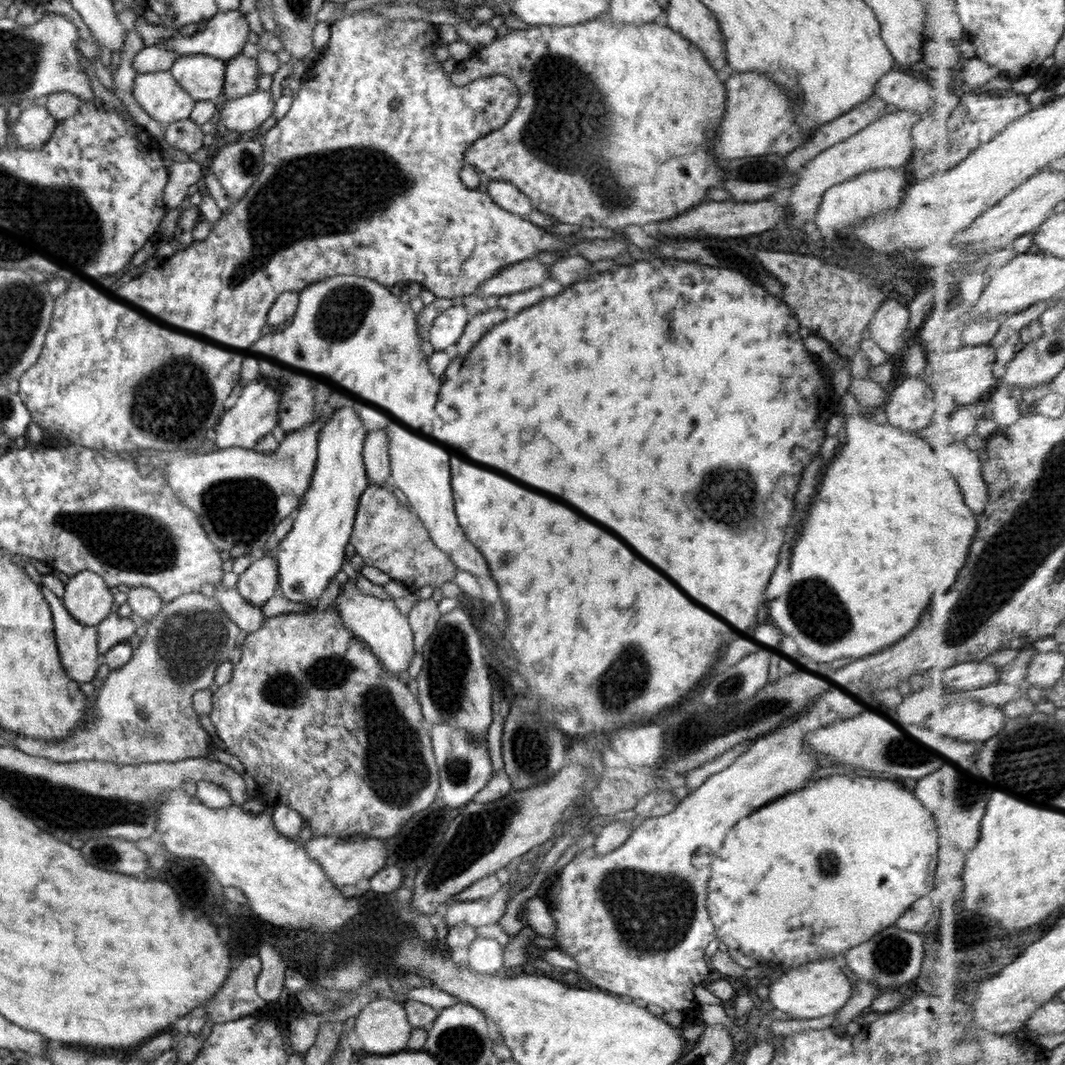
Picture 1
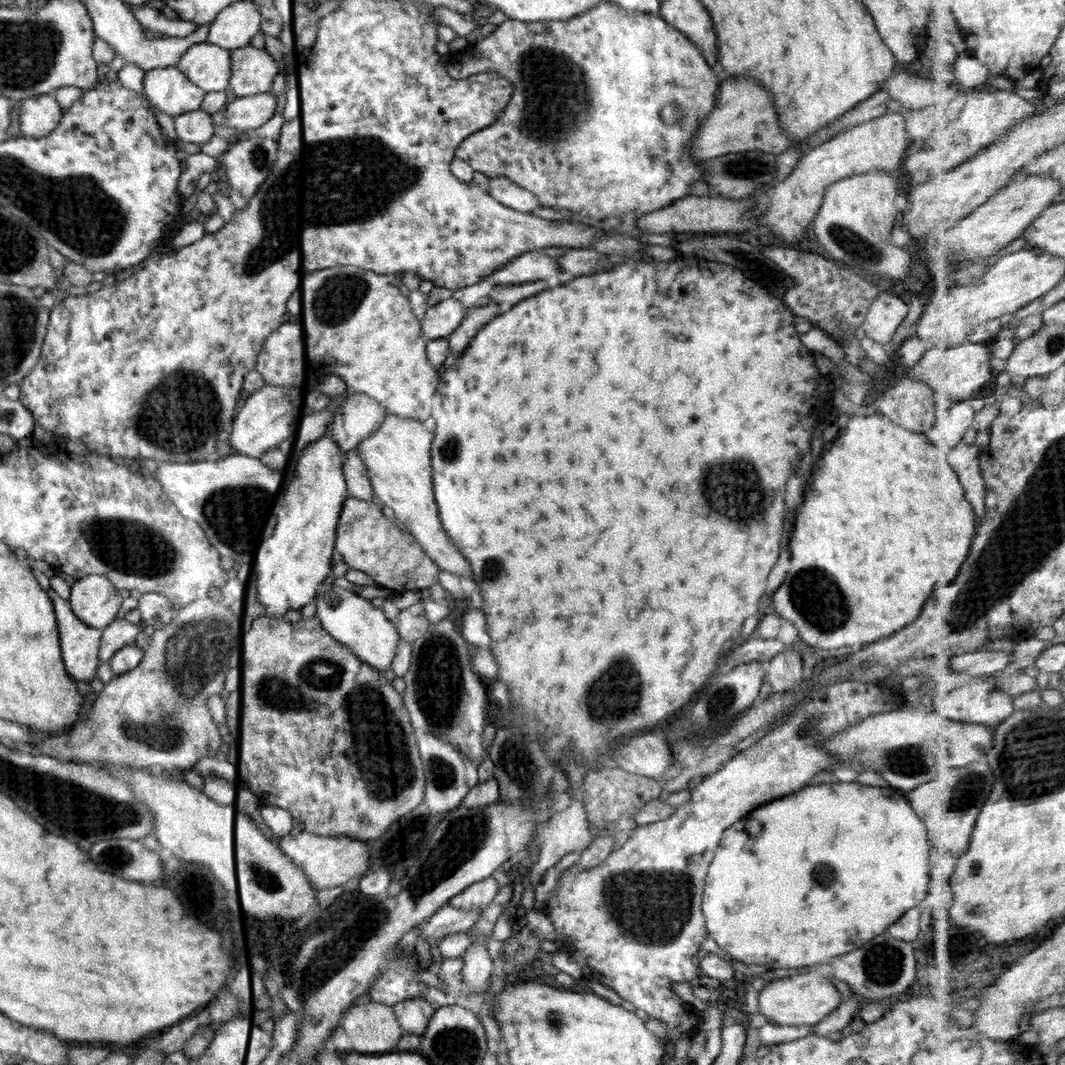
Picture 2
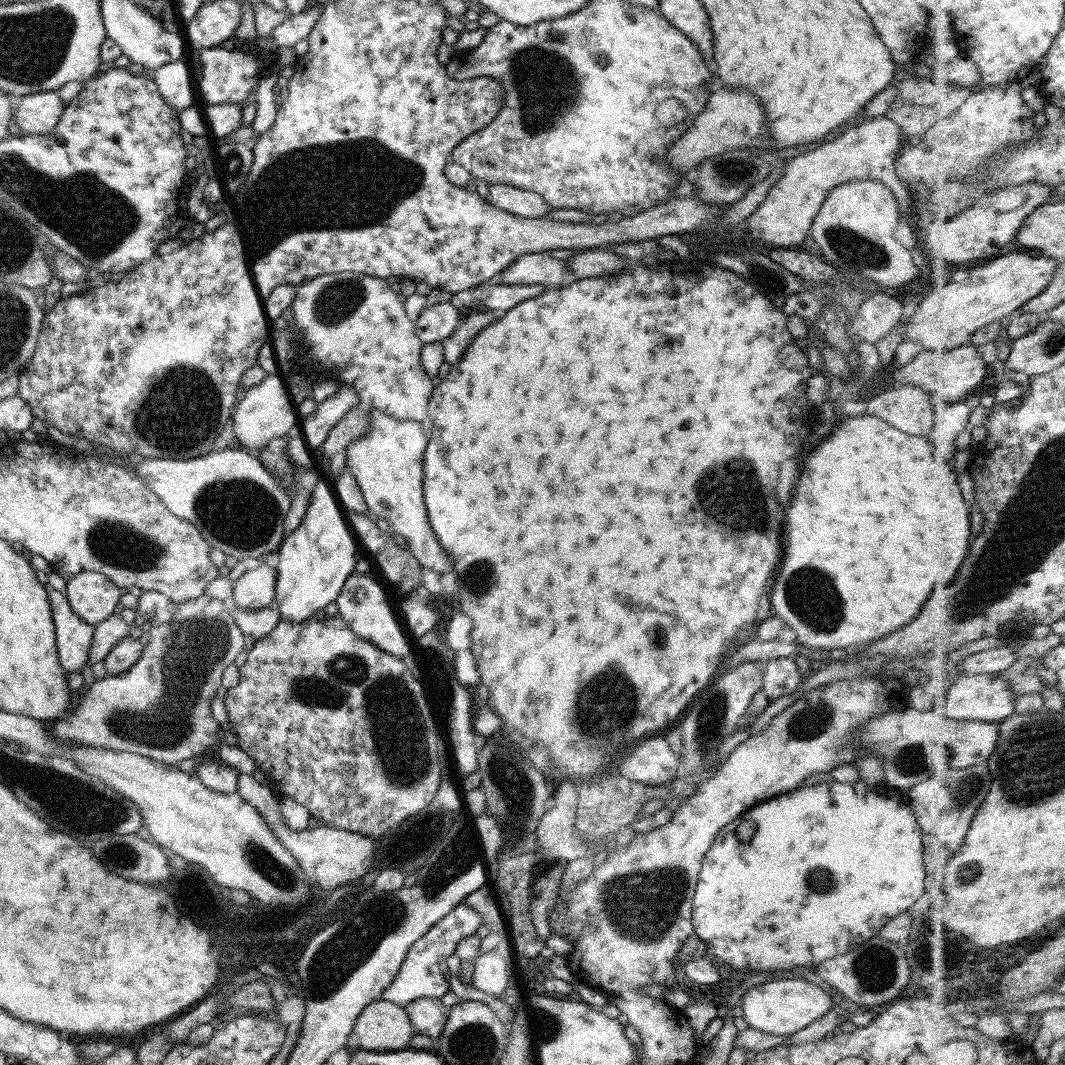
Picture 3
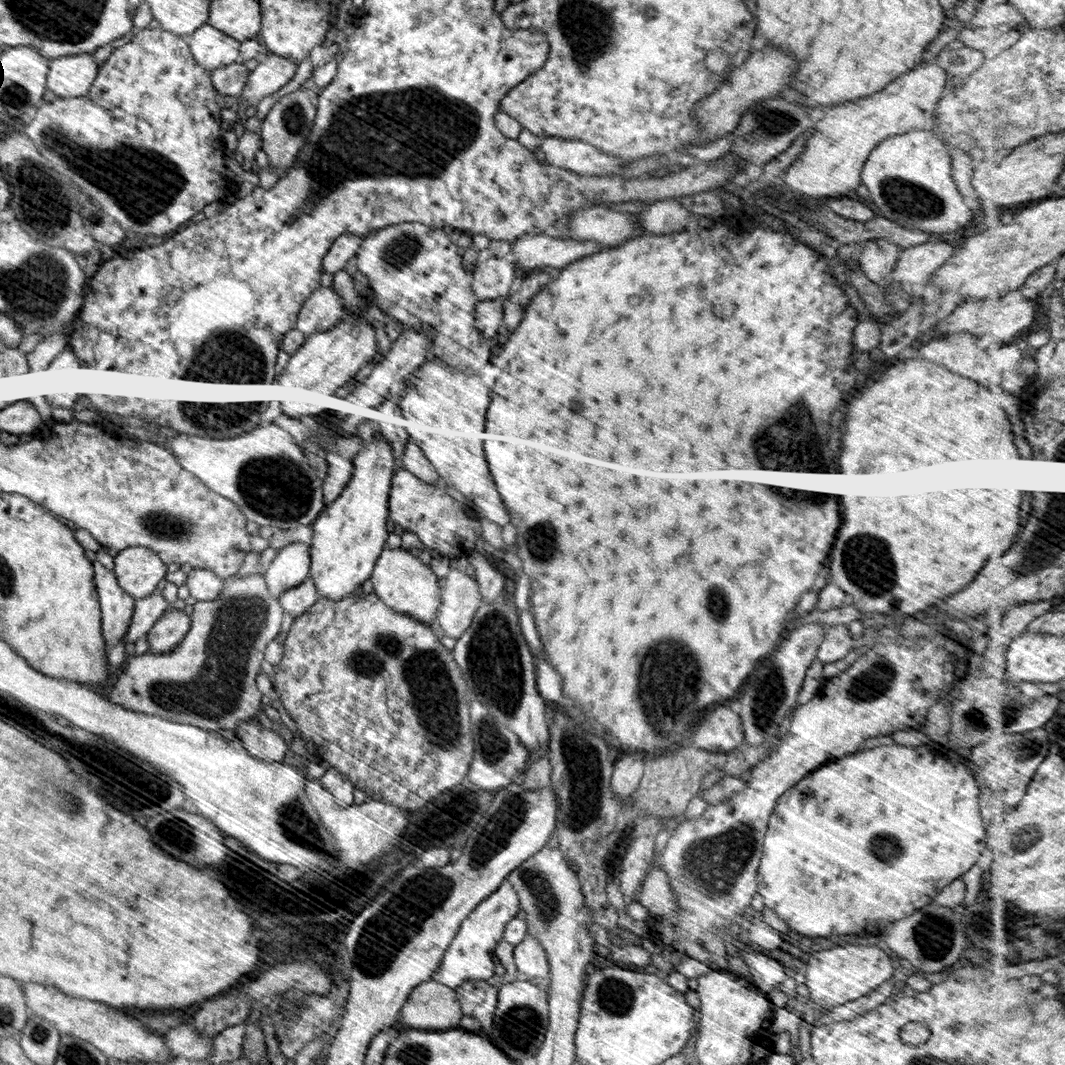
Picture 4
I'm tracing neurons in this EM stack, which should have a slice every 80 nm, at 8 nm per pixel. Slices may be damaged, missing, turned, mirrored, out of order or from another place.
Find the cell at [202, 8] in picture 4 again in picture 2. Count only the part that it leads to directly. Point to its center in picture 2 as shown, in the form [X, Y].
[113, 21]

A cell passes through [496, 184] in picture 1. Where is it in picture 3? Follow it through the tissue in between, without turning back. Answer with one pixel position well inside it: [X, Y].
[516, 201]

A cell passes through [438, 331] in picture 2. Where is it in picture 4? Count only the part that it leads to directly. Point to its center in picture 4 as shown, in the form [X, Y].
[492, 280]

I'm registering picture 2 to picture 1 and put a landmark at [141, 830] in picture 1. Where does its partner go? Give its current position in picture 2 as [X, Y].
[148, 833]

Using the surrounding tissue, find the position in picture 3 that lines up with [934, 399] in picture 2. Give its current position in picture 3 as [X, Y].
[933, 400]

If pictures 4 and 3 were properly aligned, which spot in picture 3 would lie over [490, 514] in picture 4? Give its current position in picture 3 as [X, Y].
[422, 553]

